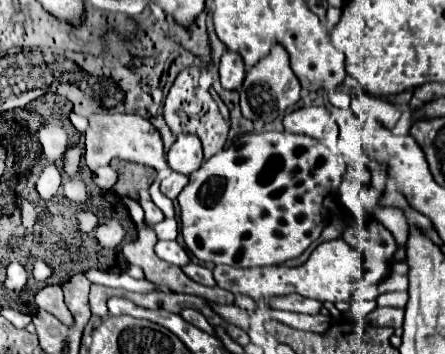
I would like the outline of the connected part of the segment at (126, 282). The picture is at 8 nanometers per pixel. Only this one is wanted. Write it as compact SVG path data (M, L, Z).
M90 269L85 272L85 276L92 282L112 288L122 288L130 291L143 291L149 293L158 291L158 286L146 280L136 280L127 273L114 273L112 271L101 271L98 269Z

